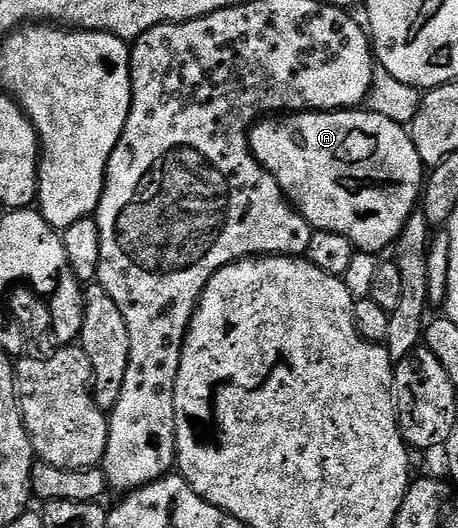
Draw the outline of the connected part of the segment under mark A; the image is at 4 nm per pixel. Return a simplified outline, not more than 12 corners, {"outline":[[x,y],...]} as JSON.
{"outline":[[368,108],[257,121],[316,230],[373,256],[418,204],[409,131]]}

